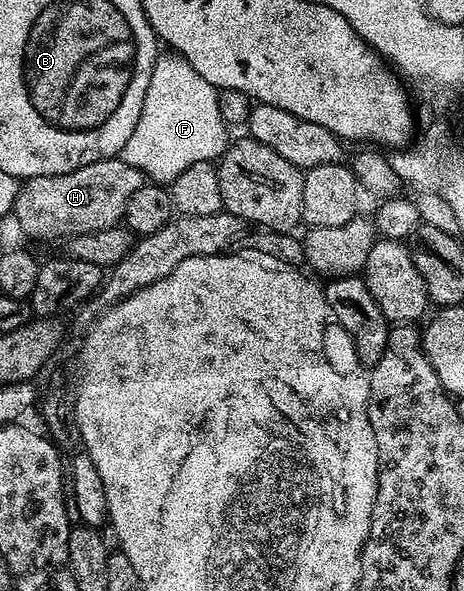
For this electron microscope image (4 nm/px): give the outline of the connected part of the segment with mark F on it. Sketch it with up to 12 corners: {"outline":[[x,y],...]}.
{"outline":[[158,55],[119,154],[168,186],[224,156],[218,89]]}

